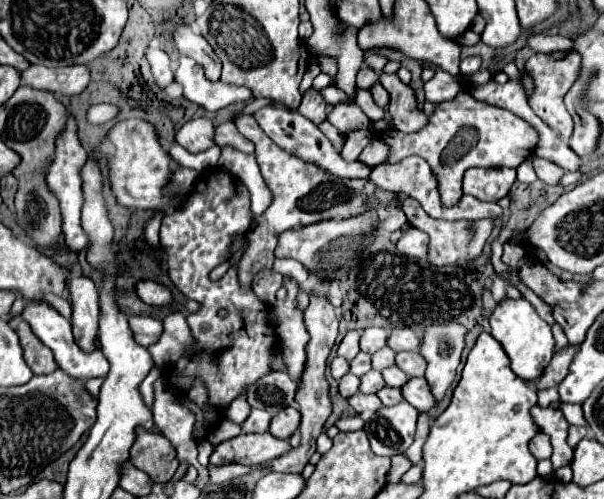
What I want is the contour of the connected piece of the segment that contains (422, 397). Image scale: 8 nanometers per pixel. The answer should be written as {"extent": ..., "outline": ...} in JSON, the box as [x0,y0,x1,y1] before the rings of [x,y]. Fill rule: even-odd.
{"extent":[401,377,435,411],"outline":[[[411,377],[401,387],[401,391],[403,391],[403,399],[409,401],[417,411],[429,411],[435,407],[435,399],[431,397],[425,377]]]}

